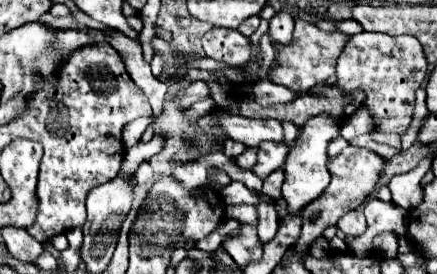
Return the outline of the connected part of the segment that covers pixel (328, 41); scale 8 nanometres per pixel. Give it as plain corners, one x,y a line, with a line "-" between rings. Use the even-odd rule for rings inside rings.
301,19
295,21
295,31
293,31
293,43
281,49
277,57
277,67
271,73
271,81
289,87
295,93
307,93
319,83
325,83
333,73
335,73
335,61
347,43
347,35
343,33
325,33
317,25
305,23

